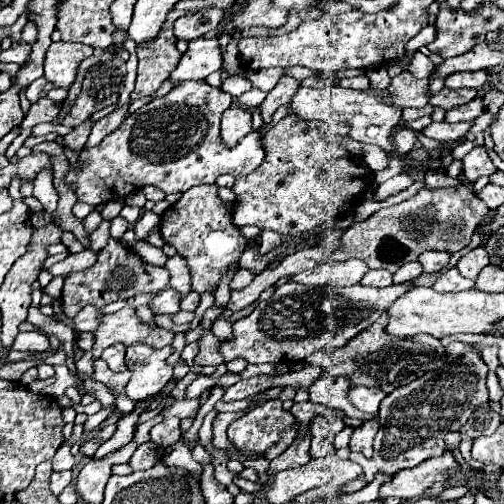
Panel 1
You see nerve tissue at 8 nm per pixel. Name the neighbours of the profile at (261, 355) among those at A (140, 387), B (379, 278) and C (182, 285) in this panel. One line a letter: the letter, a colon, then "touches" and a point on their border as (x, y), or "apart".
A: apart
B: touches (375, 287)
C: apart

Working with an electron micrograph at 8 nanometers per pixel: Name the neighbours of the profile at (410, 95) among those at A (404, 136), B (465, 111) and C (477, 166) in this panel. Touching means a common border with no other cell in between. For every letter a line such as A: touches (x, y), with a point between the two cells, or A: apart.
A: apart
B: apart
C: apart

